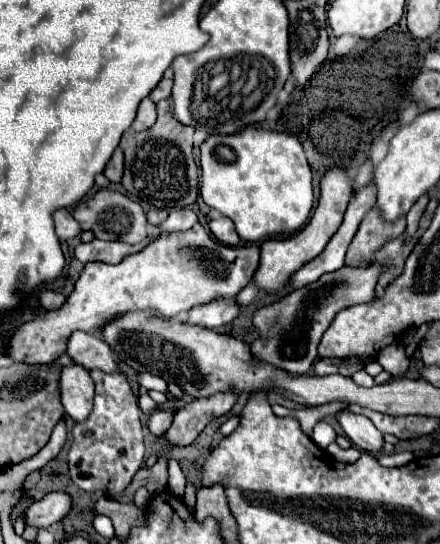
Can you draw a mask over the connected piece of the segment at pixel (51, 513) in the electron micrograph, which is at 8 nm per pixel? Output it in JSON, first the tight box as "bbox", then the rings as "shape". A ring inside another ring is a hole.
{"bbox":[27,492,73,528],"shape":[[[49,492],[27,508],[27,524],[49,528],[69,514],[71,504],[73,500],[67,492]]]}

